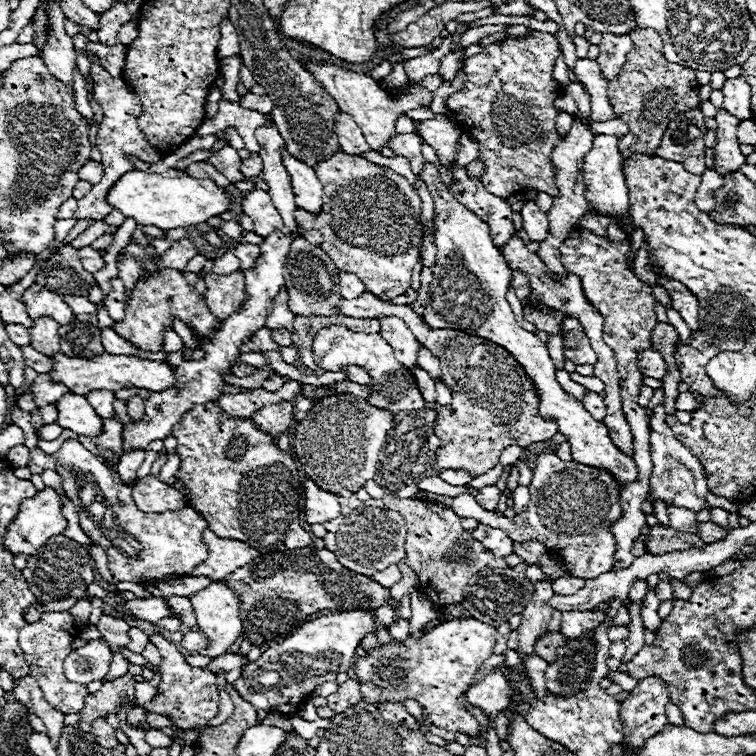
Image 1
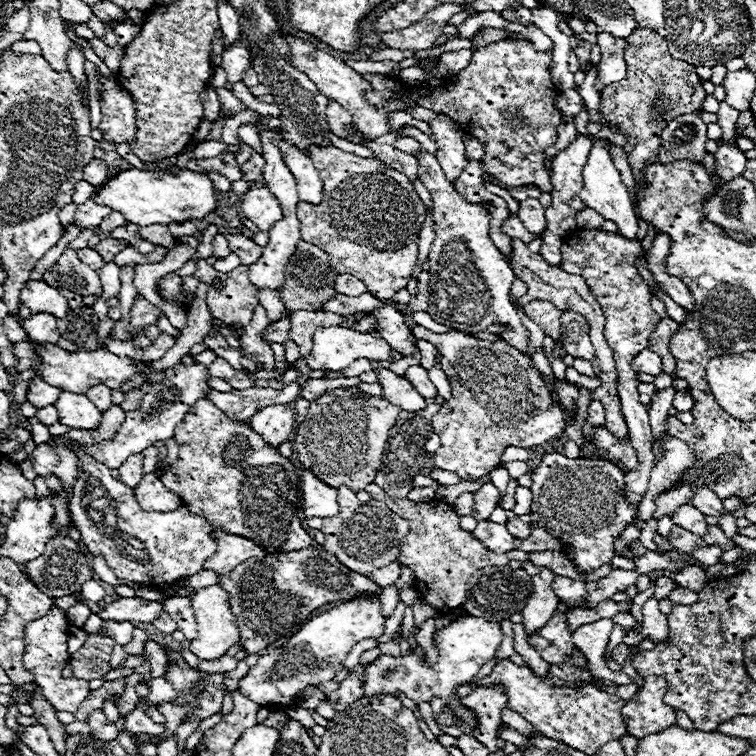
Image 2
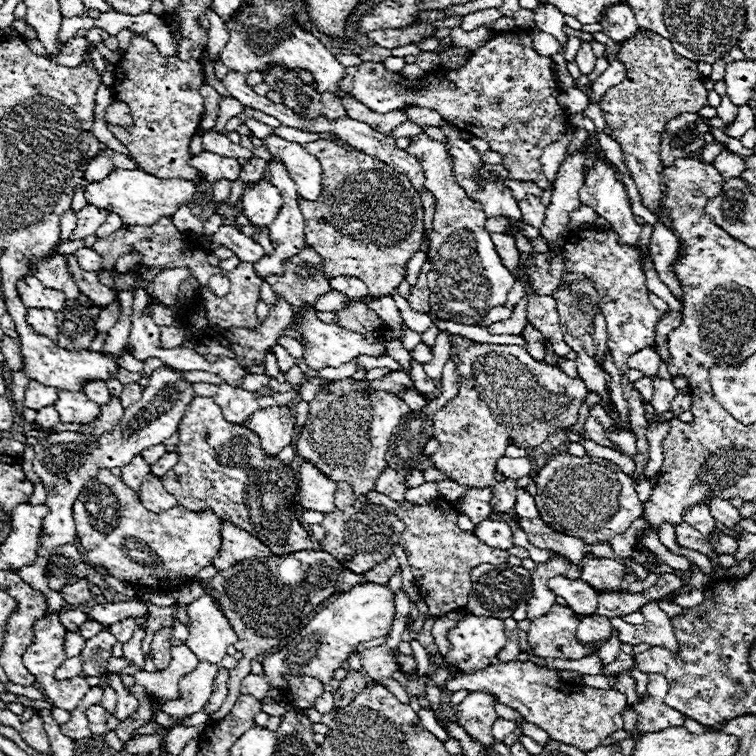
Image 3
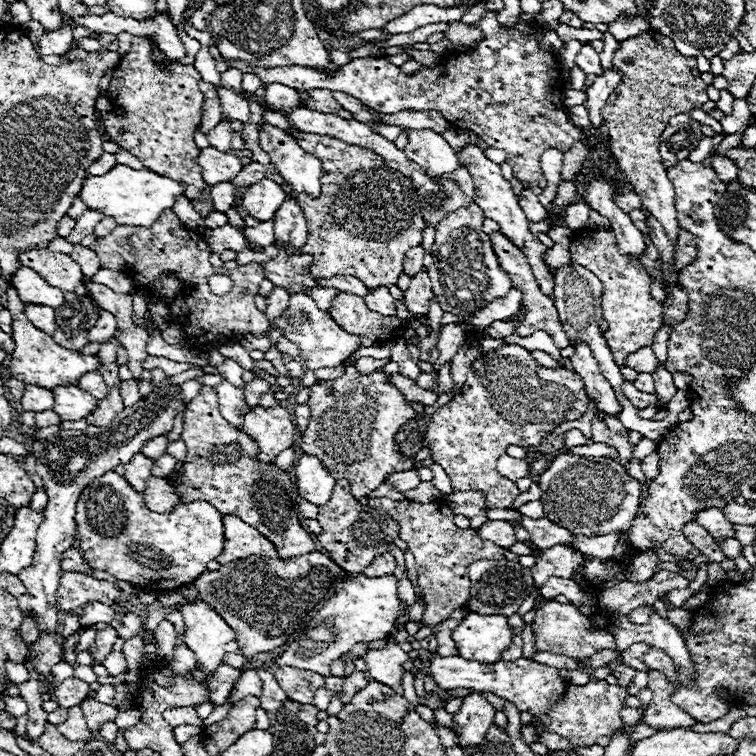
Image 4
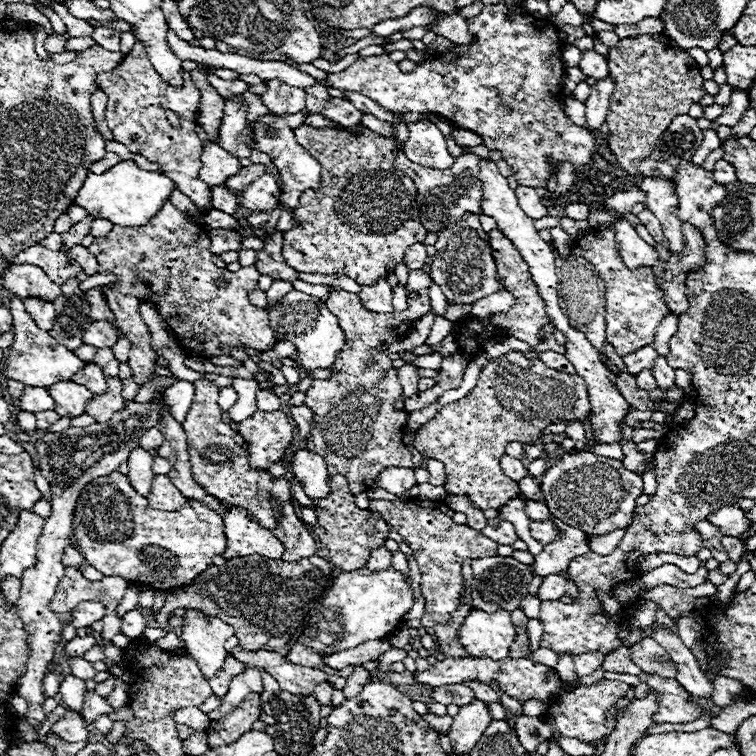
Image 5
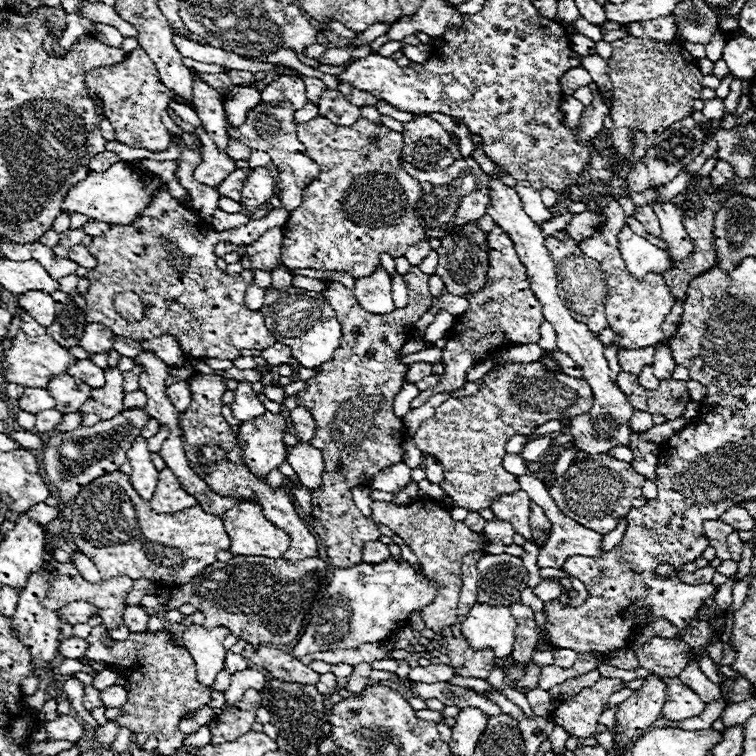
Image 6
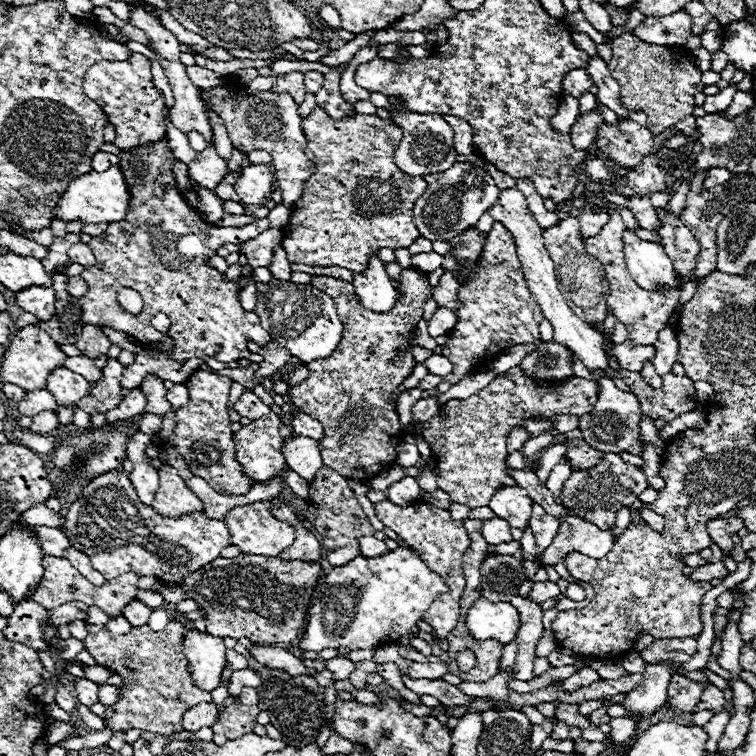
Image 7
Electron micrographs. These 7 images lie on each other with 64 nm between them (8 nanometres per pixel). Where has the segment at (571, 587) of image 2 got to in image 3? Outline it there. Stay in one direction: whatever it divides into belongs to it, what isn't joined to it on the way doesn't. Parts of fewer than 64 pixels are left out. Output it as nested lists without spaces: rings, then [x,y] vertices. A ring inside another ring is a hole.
[[[556,576],[548,582],[548,588],[556,596],[562,596],[566,600],[568,608],[572,608],[576,614],[594,612],[598,608],[596,590],[590,588],[582,580],[570,580],[570,578],[564,578],[564,576]]]

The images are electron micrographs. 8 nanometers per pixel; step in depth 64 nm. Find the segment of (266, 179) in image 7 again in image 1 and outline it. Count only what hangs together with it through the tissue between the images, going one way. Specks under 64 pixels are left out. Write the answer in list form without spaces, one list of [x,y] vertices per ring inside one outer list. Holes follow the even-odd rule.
[[[252,190],[246,194],[242,202],[242,210],[246,216],[254,220],[254,232],[262,238],[268,238],[272,232],[280,230],[284,234],[290,234],[290,230],[284,226],[282,216],[274,202],[270,200],[268,192],[264,190]]]

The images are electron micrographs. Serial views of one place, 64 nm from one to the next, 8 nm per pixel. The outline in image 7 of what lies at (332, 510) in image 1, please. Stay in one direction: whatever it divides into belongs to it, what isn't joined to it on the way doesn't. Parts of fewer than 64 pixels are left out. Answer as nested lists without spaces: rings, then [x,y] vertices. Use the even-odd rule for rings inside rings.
[[[292,436],[284,442],[284,458],[288,466],[304,478],[308,484],[316,480],[316,472],[324,466],[318,450],[318,442],[312,438]]]

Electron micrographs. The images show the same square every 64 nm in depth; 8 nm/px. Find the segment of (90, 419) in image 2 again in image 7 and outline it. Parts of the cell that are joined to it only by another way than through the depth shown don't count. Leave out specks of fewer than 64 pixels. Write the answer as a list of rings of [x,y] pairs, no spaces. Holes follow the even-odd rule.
[[[56,368],[46,382],[46,390],[52,392],[60,406],[76,406],[80,398],[90,394],[90,384],[68,368]]]

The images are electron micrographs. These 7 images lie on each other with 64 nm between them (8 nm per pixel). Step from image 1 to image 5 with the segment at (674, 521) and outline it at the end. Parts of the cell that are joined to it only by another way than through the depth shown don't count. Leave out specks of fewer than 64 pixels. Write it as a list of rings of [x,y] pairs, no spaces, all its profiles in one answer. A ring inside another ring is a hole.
[[[722,506],[716,512],[708,514],[706,520],[714,524],[716,528],[720,528],[724,536],[736,536],[736,538],[740,538],[746,532],[746,528],[750,526],[750,522],[744,518],[738,506]]]

